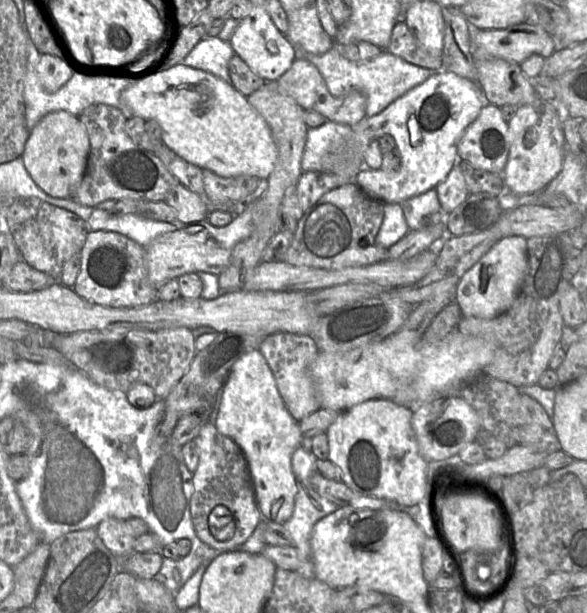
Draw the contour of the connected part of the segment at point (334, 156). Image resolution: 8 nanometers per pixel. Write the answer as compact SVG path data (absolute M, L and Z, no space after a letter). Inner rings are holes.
M326 121L317 128L308 128L307 139L301 160L302 173L309 171L333 172L339 177L349 177L350 181L363 169L368 169L364 158L349 156L345 149L353 144L353 127L347 124Z

